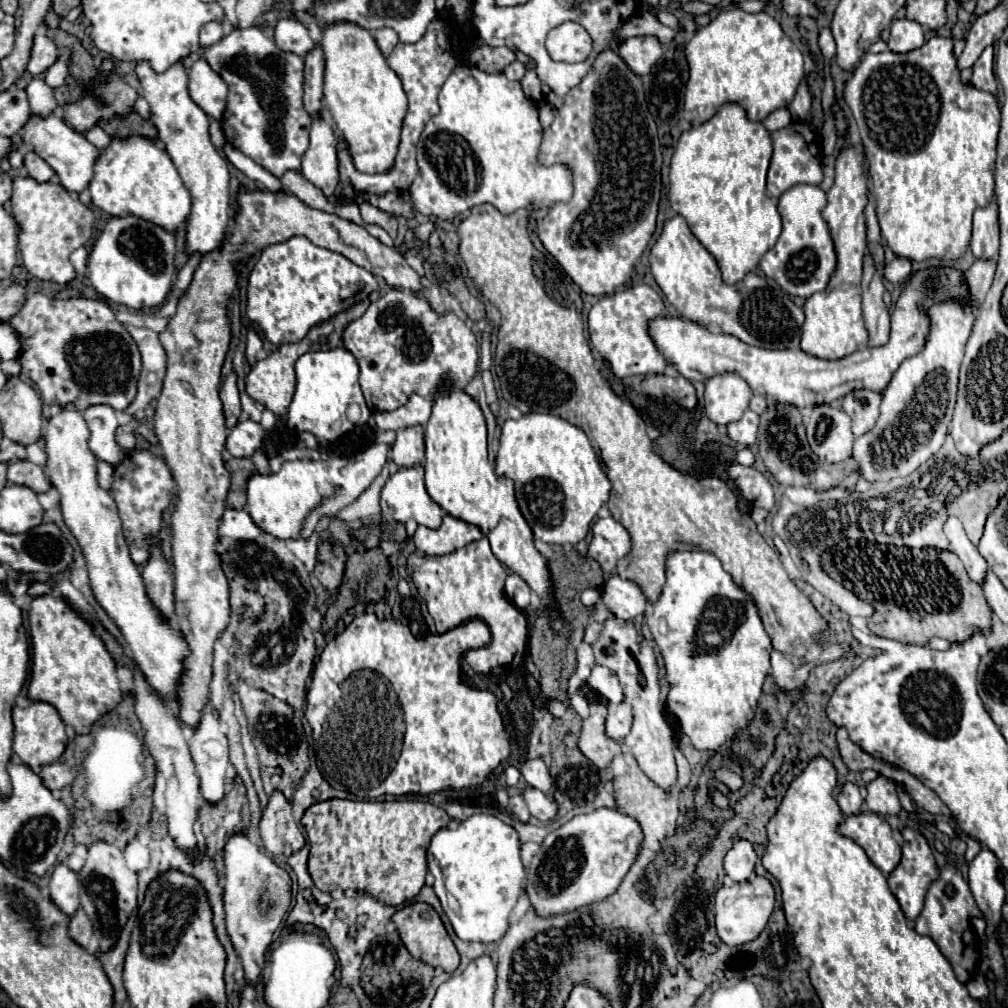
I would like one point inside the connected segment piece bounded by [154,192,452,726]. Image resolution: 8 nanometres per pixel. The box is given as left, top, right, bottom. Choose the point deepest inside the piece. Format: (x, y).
(189, 422)

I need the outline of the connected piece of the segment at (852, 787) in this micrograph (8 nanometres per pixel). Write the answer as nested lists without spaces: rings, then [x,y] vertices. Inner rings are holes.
[[[844,784],[842,792],[838,794],[838,804],[842,808],[842,812],[846,816],[856,816],[862,812],[862,804],[864,804],[864,798],[858,790],[856,784]]]

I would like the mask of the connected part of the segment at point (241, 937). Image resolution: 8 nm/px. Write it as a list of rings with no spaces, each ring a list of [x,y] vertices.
[[[242,832],[230,836],[224,848],[226,880],[224,880],[224,910],[226,910],[226,930],[242,960],[246,980],[254,984],[266,964],[266,950],[272,944],[272,936],[292,900],[292,880],[288,872],[272,862],[260,848],[250,842]]]

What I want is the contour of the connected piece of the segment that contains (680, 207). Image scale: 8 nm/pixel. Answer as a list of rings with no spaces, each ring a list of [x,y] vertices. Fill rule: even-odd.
[[[726,102],[720,110],[700,126],[682,132],[670,164],[670,192],[668,200],[676,214],[684,216],[692,234],[702,242],[702,246],[716,258],[722,278],[726,284],[736,284],[744,274],[758,266],[760,256],[770,250],[780,232],[782,222],[776,210],[776,200],[766,194],[766,172],[772,158],[770,132],[762,122],[752,122],[740,104]]]

